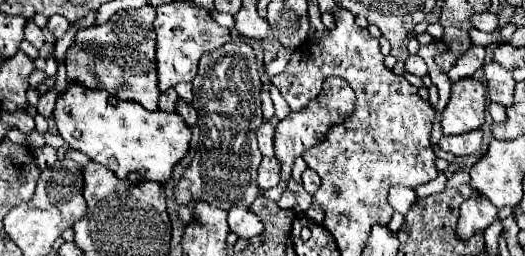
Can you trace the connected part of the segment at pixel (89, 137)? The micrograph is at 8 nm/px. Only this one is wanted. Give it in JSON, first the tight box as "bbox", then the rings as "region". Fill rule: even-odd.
{"bbox":[53,84,191,184],"region":[[[69,84],[67,92],[57,98],[53,116],[59,134],[71,148],[107,166],[121,180],[153,180],[165,184],[173,174],[173,166],[189,152],[191,128],[177,112],[149,112],[141,104],[115,98],[109,92],[89,92],[87,88]]]}

